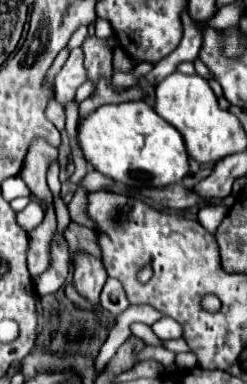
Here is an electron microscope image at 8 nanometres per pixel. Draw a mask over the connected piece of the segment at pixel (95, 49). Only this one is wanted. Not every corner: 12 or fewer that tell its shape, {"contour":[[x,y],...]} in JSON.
{"contour":[[87,38],[89,80],[97,92],[79,106],[79,120],[103,104],[135,100],[135,90],[111,88],[117,44]]}

